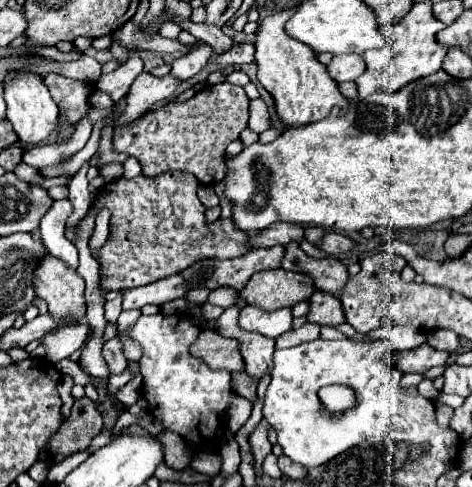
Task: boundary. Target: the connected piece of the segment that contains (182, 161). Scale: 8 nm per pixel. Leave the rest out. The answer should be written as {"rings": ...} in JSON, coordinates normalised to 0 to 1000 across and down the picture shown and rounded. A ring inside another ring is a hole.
{"rings":[[[468,168],[456,177],[434,177],[426,189],[417,189],[405,205],[388,214],[358,209],[345,222],[333,222],[299,238],[294,246],[265,255],[261,263],[239,263],[239,308],[286,320],[299,337],[301,355],[316,366],[358,349],[392,349],[405,353],[426,378],[443,382],[477,366],[481,341],[477,341],[472,312],[494,287],[506,287],[506,275],[523,263],[523,246],[528,246],[528,201],[519,185],[511,177]]]}

